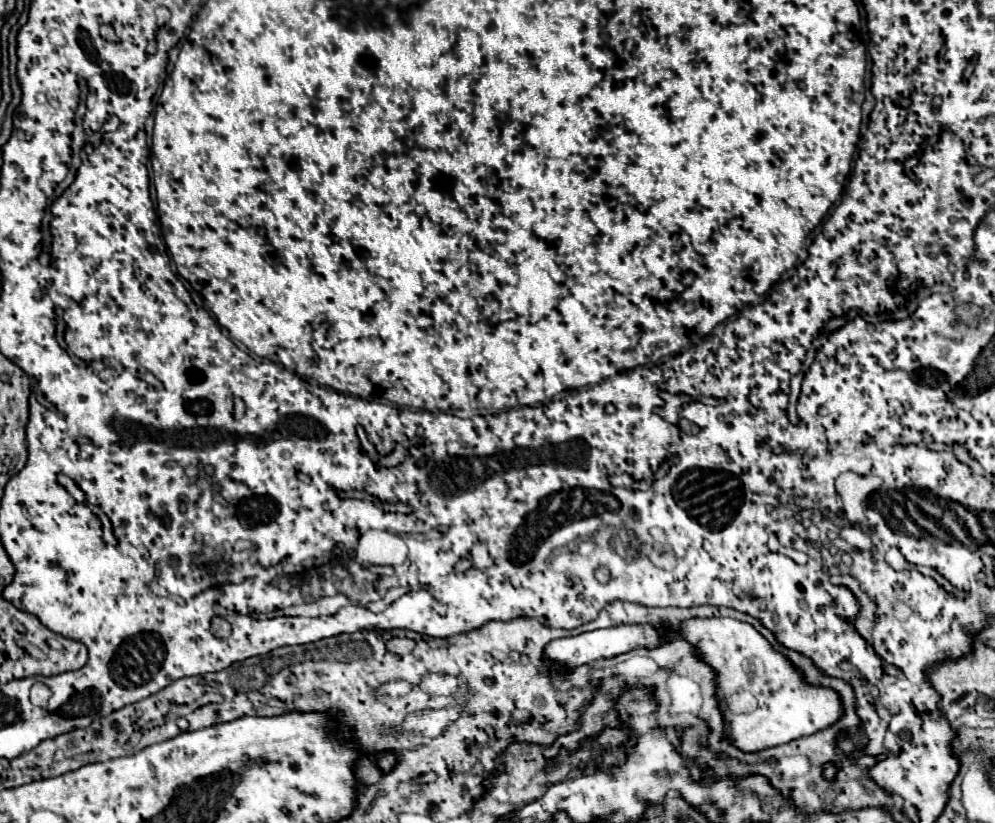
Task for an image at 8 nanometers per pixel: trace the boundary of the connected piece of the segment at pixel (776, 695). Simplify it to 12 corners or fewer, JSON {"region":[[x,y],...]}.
{"region":[[693,618],[679,632],[717,670],[741,750],[815,734],[843,716],[833,688],[805,682],[751,624]]}

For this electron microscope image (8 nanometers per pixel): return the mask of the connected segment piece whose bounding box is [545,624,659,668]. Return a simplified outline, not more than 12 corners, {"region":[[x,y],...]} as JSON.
{"region":[[629,624],[557,638],[545,656],[575,668],[635,646],[657,646],[651,626]]}

